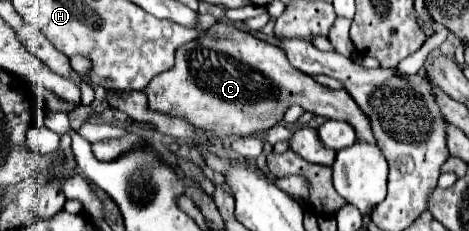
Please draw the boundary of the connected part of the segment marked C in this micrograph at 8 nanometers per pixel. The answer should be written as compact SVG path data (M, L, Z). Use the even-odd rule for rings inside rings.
M216 22L202 38L182 44L176 50L174 68L154 76L144 94L152 112L184 118L196 128L216 132L220 138L252 136L272 128L292 104L298 104L306 112L348 122L358 138L376 144L370 122L344 88L330 90L320 86L312 76L296 70L282 50L232 24Z

